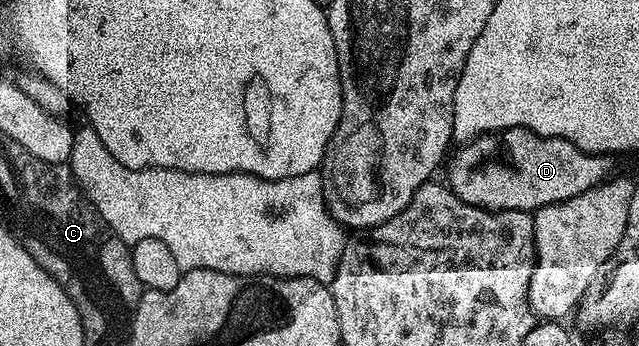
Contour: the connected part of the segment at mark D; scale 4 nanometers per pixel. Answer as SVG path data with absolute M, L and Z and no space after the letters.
M525 126L479 134L468 144L458 146L447 162L447 185L459 200L484 210L536 212L547 204L582 194L610 173L606 155L585 154L567 140L544 138Z

